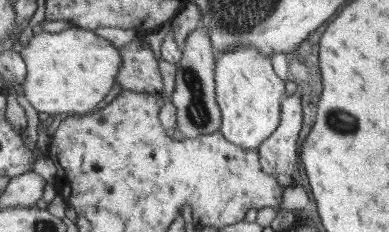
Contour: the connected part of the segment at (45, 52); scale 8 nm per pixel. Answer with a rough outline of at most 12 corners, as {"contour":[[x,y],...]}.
{"contour":[[71,26],[19,48],[41,117],[86,114],[115,84],[118,48]]}

